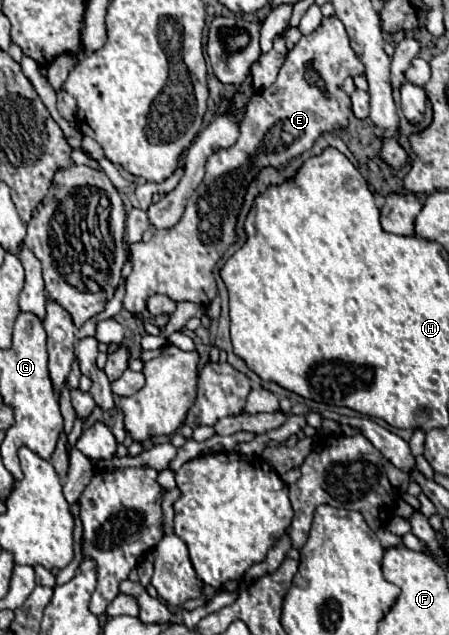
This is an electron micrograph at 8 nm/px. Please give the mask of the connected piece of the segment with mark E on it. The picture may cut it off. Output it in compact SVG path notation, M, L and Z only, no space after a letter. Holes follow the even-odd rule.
M325 17L311 35L303 35L287 53L277 81L269 89L255 93L247 105L237 143L229 149L219 149L207 159L205 179L187 201L181 221L169 231L155 231L149 241L127 245L133 271L125 279L123 309L135 315L143 313L145 301L155 293L169 295L173 301L195 301L205 307L211 303L217 295L213 269L223 253L237 243L235 227L247 185L257 179L263 167L281 171L293 157L311 151L319 135L349 125L351 101L341 91L349 75L365 75L365 65L351 49L343 23L337 17ZM307 63L323 79L327 95L307 95Z

